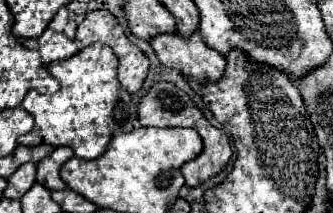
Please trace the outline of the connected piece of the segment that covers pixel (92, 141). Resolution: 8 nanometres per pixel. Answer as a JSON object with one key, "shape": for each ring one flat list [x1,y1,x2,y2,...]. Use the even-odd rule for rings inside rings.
{"shape":[[99,42,91,44,77,56,51,64,49,72,59,80,61,92,53,96,27,92,23,108,35,116,35,128,39,132,19,136,19,144,69,146,79,158,93,160,105,152,117,128,121,128,121,132,131,132,137,126,137,104,117,80,117,56,109,46]]}

